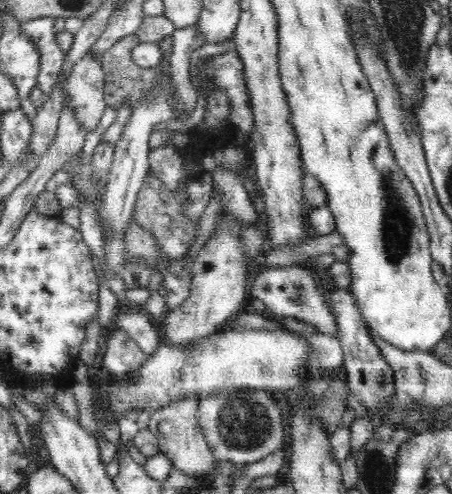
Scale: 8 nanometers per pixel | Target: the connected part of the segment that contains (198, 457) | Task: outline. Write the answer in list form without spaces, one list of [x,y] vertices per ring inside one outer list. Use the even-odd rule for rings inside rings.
[[[186,395],[172,401],[166,406],[160,407],[151,413],[148,428],[158,439],[158,445],[162,454],[172,462],[174,468],[189,476],[208,476],[218,468],[218,460],[212,455],[212,451],[207,444],[204,436],[204,430],[199,424],[198,402],[201,398],[196,395]],[[160,422],[170,422],[171,432],[168,436],[160,434]]]

